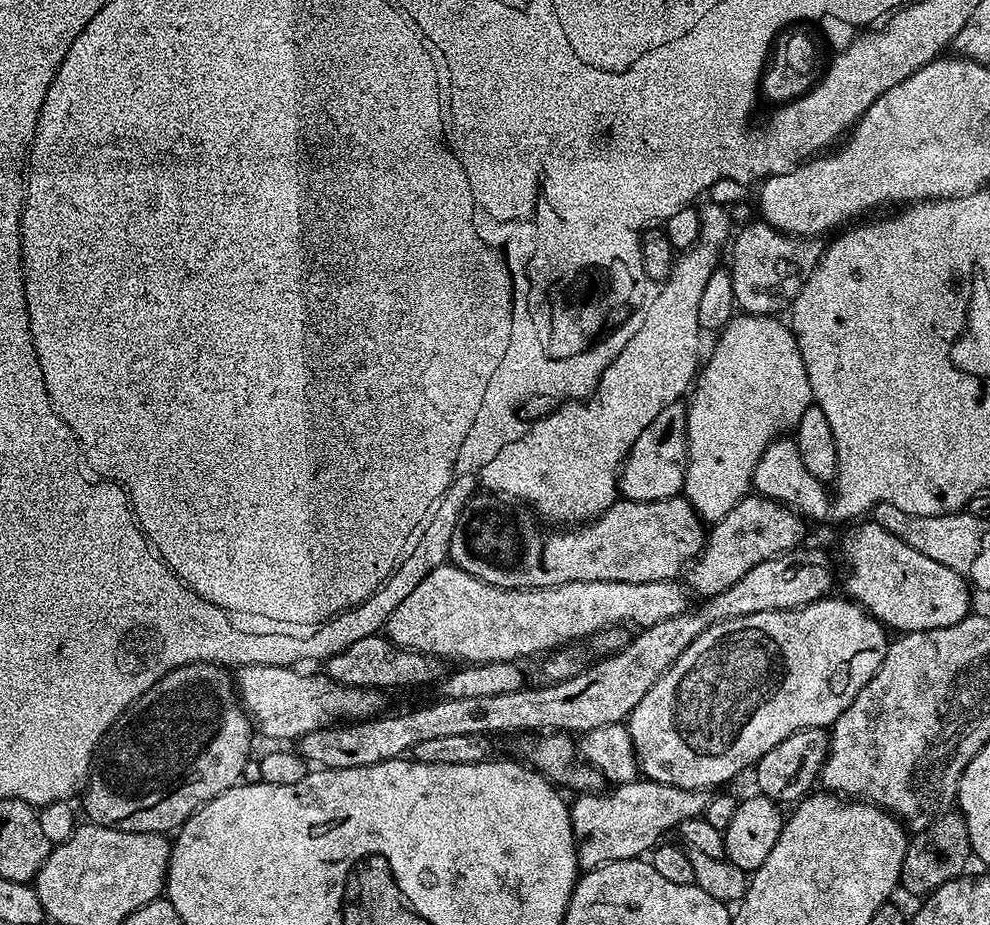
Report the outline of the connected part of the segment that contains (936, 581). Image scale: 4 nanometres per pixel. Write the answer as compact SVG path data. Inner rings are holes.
M856 522L851 525L852 528L844 536L844 564L848 567L848 577L844 580L844 588L849 597L861 604L866 611L876 617L885 628L895 630L897 633L905 632L925 632L926 630L938 630L942 626L954 626L958 622L962 622L970 615L972 608L972 593L970 591L969 581L966 579L965 573L955 572L950 566L946 566L942 562L934 562L934 558L926 558L926 554L922 554L918 550L914 550L914 546L910 546L906 542L902 542L898 538L894 538L894 534L890 534L886 530L882 530L882 526L878 526L875 522L867 522L868 524L860 524L864 522Z

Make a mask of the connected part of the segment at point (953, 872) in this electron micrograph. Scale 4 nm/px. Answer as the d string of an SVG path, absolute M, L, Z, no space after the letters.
M949 810L940 813L927 828L909 839L906 858L900 871L899 887L905 888L912 896L927 897L938 886L955 880L965 871L964 863L970 860L971 850L968 827L959 811Z

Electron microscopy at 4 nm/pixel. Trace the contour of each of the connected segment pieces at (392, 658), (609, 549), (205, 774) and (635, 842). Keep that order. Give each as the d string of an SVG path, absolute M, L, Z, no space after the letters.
M377 634L358 638L358 642L350 642L338 654L328 657L326 675L334 682L359 688L414 688L418 684L433 684L445 675L446 664L438 656L428 656L425 652L415 652L403 648L388 639L387 635Z
M484 494L484 497L473 498L468 500L465 508L458 514L457 525L454 526L452 537L450 538L450 546L448 547L448 560L455 564L457 568L466 570L466 574L474 574L482 582L493 584L499 588L549 588L550 586L562 586L566 582L658 582L659 580L676 580L691 565L692 561L700 555L704 548L706 539L706 524L701 519L699 513L693 508L683 495L671 496L668 500L655 500L654 502L637 502L636 500L617 499L616 503L611 504L601 516L597 516L595 520L587 521L583 524L575 526L564 526L559 530L552 530L548 537L544 540L545 525L538 519L537 513L527 506L520 506L517 512L512 512L513 505L507 499L501 498L496 494Z
M196 660L186 666L169 667L161 680L156 680L154 686L146 694L142 694L118 717L95 753L92 770L88 774L88 783L82 789L84 812L88 815L85 817L98 826L117 828L127 832L175 833L199 810L202 804L205 804L208 800L213 800L215 796L222 794L227 788L234 788L241 783L240 771L242 766L246 766L246 762L253 755L252 736L254 737L254 725L248 719L248 713L245 712L243 704L238 699L238 693L234 687L233 673L225 665L210 664L206 660Z
M637 778L603 792L586 792L570 804L572 833L576 839L576 863L581 869L600 868L619 860L634 860L651 853L663 832L679 829L686 818L703 816L709 793L686 790L657 780Z

